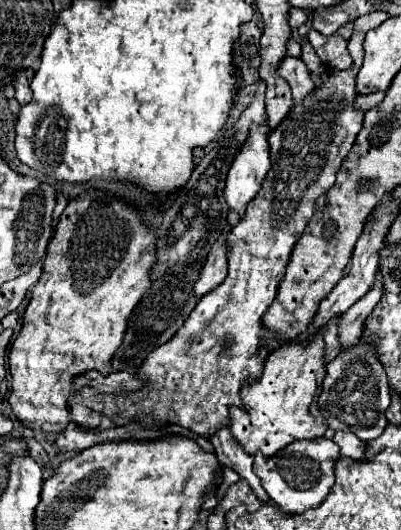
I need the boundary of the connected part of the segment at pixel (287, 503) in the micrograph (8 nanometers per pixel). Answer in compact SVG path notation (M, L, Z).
M328 438L298 440L282 448L272 458L254 456L254 472L258 474L270 500L282 514L302 514L306 508L316 508L334 486L334 460L340 460L340 448Z

